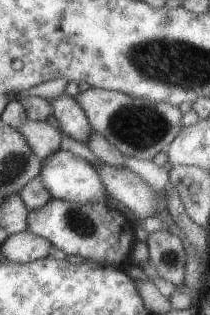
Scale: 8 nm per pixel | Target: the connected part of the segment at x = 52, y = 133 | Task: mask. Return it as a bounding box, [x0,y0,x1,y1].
[18,119,61,160]

